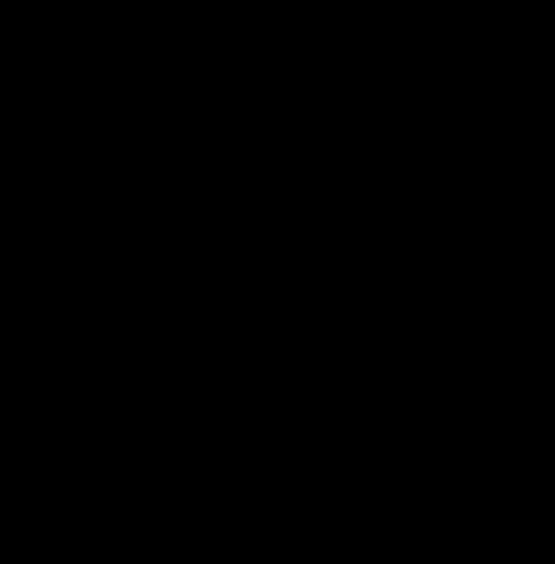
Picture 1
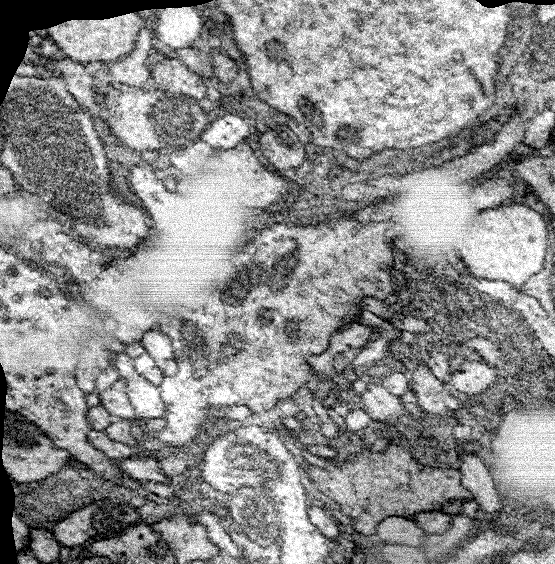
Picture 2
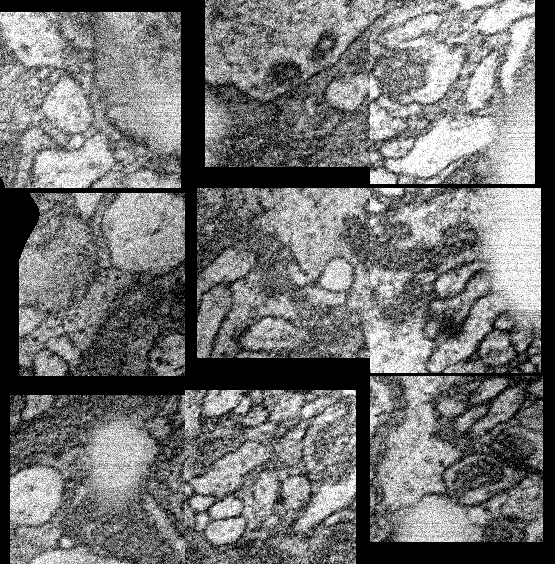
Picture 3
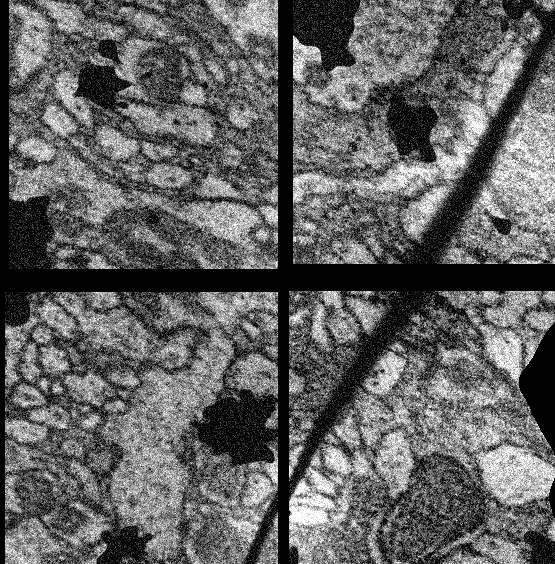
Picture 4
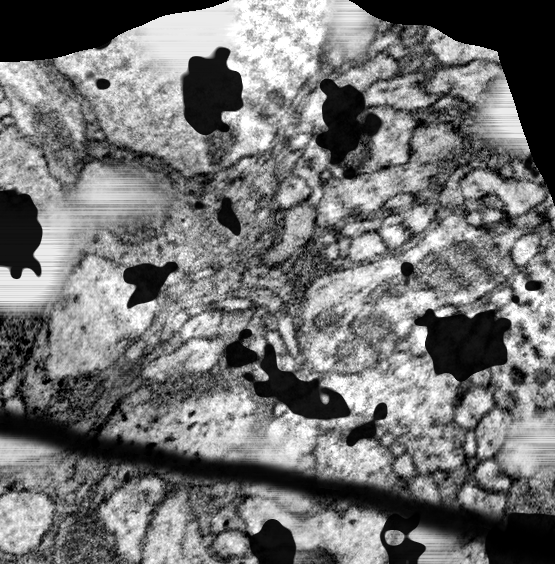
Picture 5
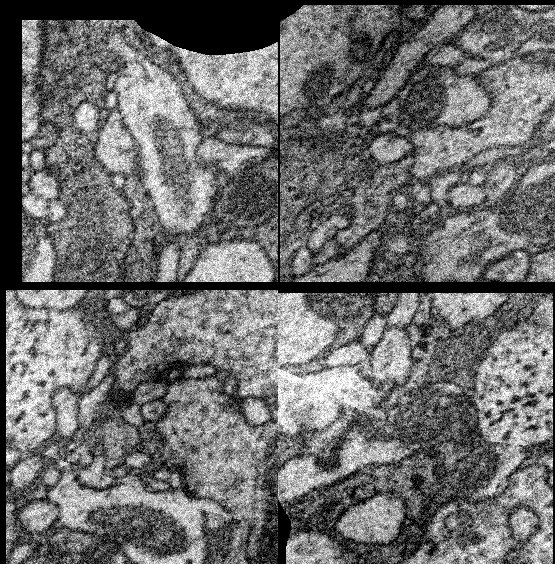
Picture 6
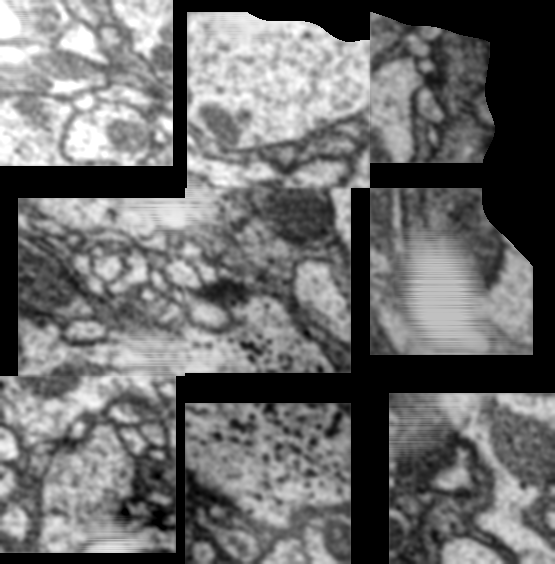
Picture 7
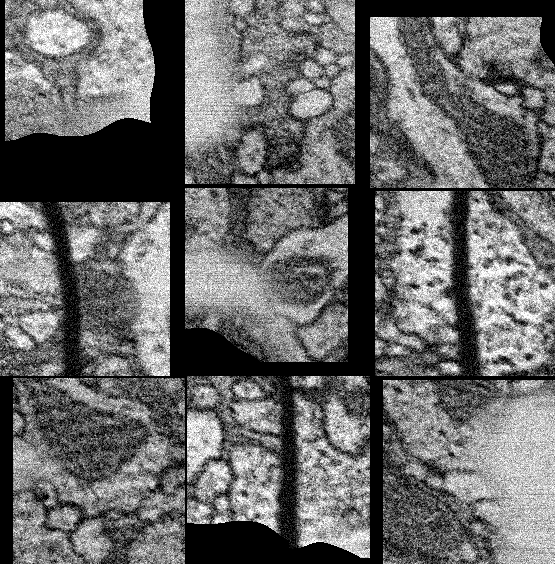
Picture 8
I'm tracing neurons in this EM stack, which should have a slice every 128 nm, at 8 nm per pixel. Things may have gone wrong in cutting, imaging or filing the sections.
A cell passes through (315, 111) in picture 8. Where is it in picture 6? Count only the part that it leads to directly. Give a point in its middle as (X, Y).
(30, 204)

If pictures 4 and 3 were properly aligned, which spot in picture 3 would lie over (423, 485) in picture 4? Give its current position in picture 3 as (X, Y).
(135, 504)

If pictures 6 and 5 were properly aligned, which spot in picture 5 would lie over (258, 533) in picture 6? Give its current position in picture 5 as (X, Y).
(466, 548)

